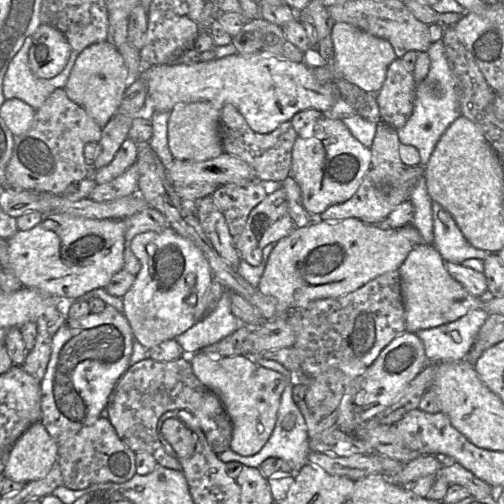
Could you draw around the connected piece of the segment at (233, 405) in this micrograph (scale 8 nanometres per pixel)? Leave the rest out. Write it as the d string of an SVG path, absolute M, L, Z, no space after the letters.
M202 352L189 356L197 379L220 398L232 425L229 449L241 456L256 454L269 439L277 417L280 397L290 377L252 362L246 356L211 357Z

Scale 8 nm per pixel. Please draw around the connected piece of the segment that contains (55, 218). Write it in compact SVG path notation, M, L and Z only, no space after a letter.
M64 214L43 215L41 221L33 228L25 231L18 230L11 238L5 239L8 243L9 261L12 271L23 287L32 288L54 297L55 299L77 299L87 292L105 288L112 276L121 271L124 266L125 249L125 219L87 219L82 217L72 217Z

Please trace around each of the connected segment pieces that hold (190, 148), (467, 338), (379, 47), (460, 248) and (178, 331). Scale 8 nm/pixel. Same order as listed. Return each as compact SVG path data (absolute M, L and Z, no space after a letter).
M209 102L178 103L168 119L168 147L173 159L201 162L216 158L223 153L219 131L220 110Z
M473 310L453 322L416 331L424 345L427 362L465 359L487 317L486 312Z
M343 22L333 25L330 37L334 47L334 61L312 69L317 81L325 84L343 78L366 92L377 94L385 81L388 66L397 59L392 45L387 40Z
M432 202L434 240L432 245L445 262L461 264L467 259L485 260L491 252L473 247L464 237L452 216Z
M170 227L162 232L148 231L136 235L130 249L140 263L132 287L123 295L123 315L127 319L134 339L145 349L175 339L206 315L206 294L212 281L209 265L201 251L188 239Z

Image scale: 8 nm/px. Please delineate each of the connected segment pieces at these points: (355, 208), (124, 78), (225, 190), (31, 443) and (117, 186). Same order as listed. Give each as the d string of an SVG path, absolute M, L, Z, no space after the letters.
M420 165L409 167L400 178L392 177L384 171L376 171L371 168L363 178L356 193L346 202L332 205L320 214L321 221L338 222L347 218L357 218L368 224L375 224L385 221L387 216L401 203L410 201L420 176L424 176L424 168Z
M105 41L92 44L78 54L63 89L67 97L84 109L102 129L117 112L130 84L132 83L122 55Z
M267 181L229 183L218 187L210 195L215 207L222 213L234 239L243 230L250 211L267 196L261 182Z
M41 421L32 424L10 449L3 476L28 483L43 478L57 462L58 443Z
M135 162L120 176L107 183L96 185L87 199L103 203L129 196L138 189L138 177L139 170Z

